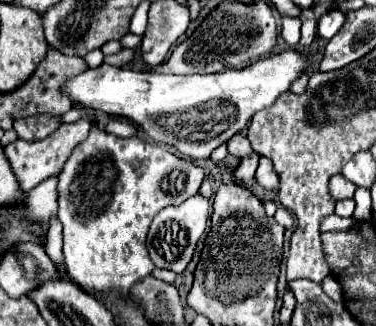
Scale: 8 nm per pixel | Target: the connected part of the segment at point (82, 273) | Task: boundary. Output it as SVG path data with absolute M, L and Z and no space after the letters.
M91 126L87 140L83 140L69 160L65 162L63 172L59 174L57 184L57 202L59 202L59 220L63 224L63 256L67 264L67 274L79 286L87 288L89 292L119 292L121 296L129 294L129 288L149 276L155 264L147 252L147 230L151 220L159 210L171 204L181 204L189 196L199 192L199 186L205 178L205 170L195 166L189 160L177 158L169 150L159 144L143 142L137 136L119 138Z

